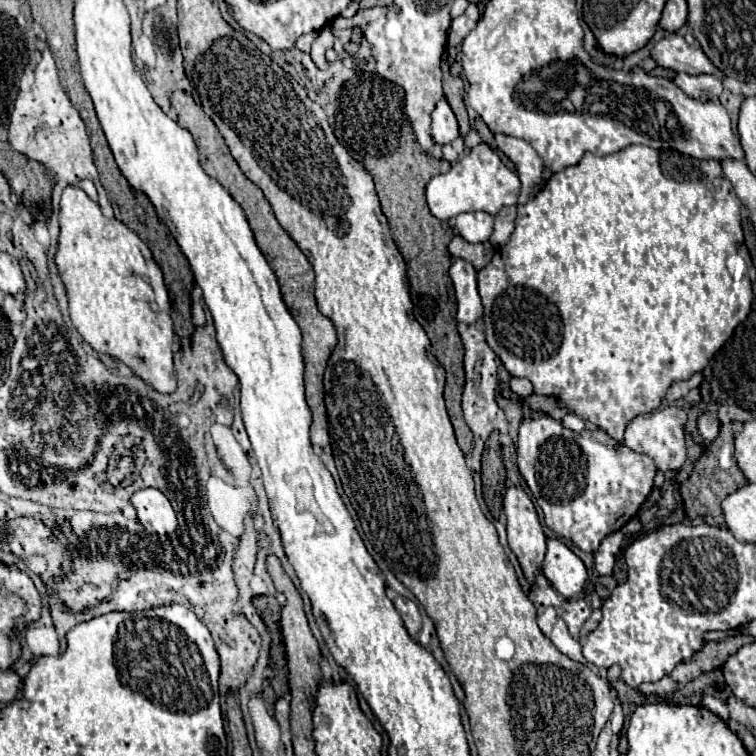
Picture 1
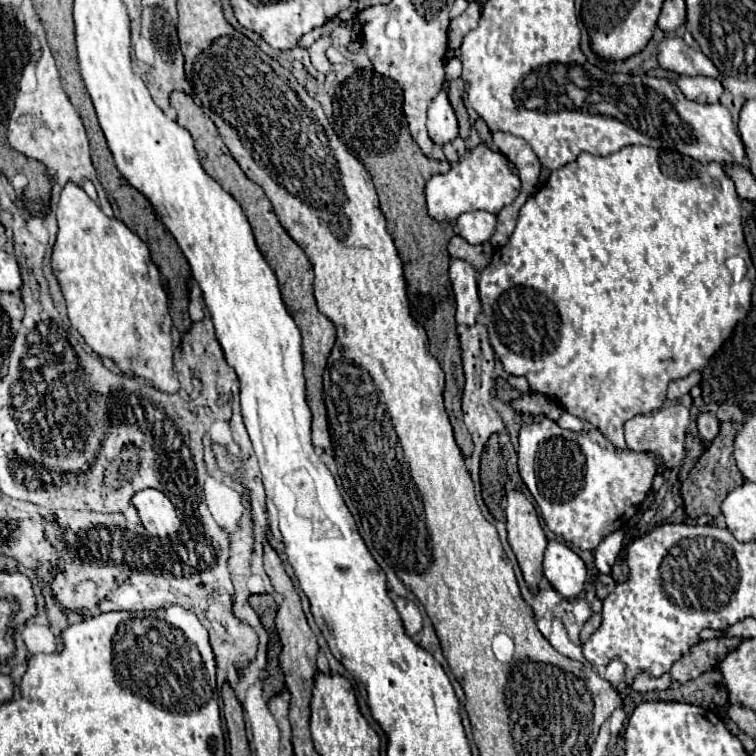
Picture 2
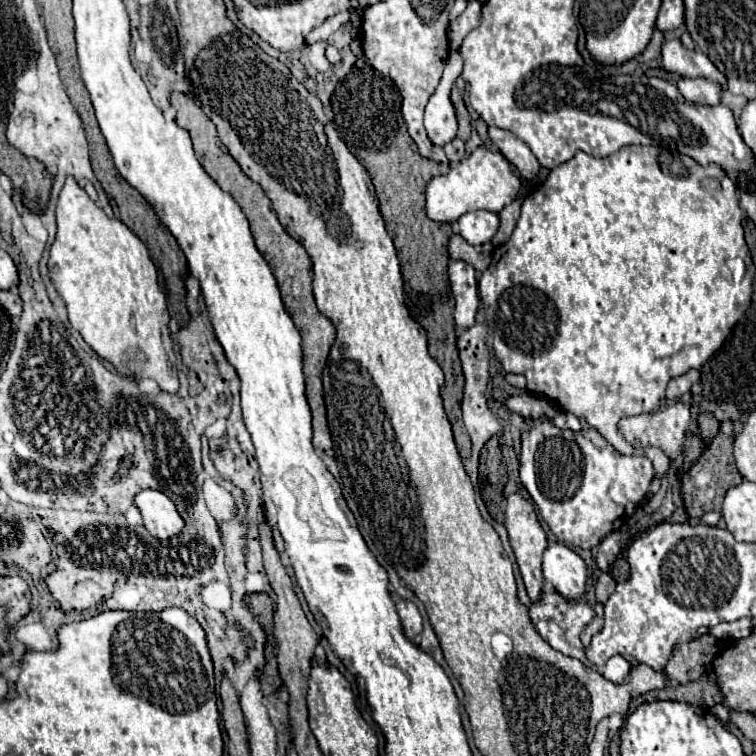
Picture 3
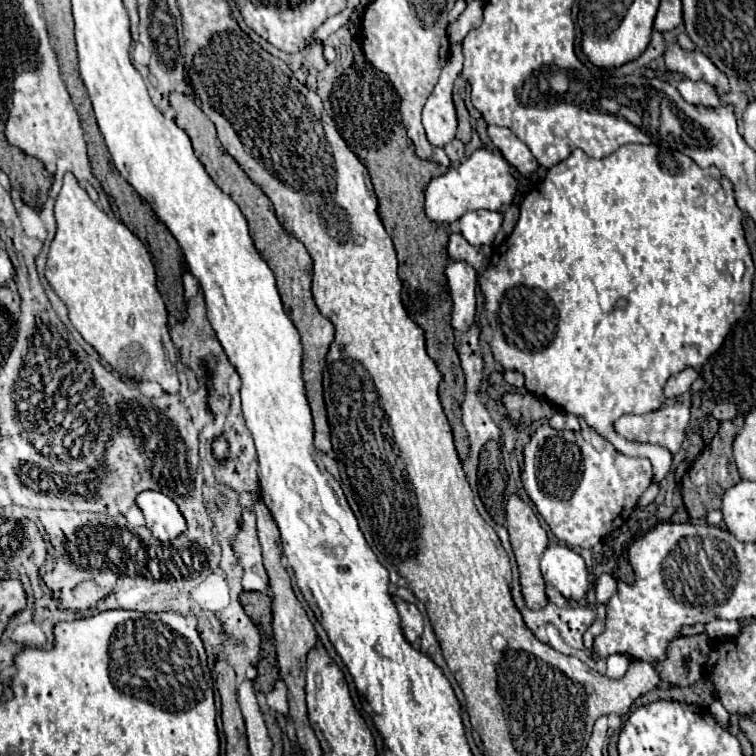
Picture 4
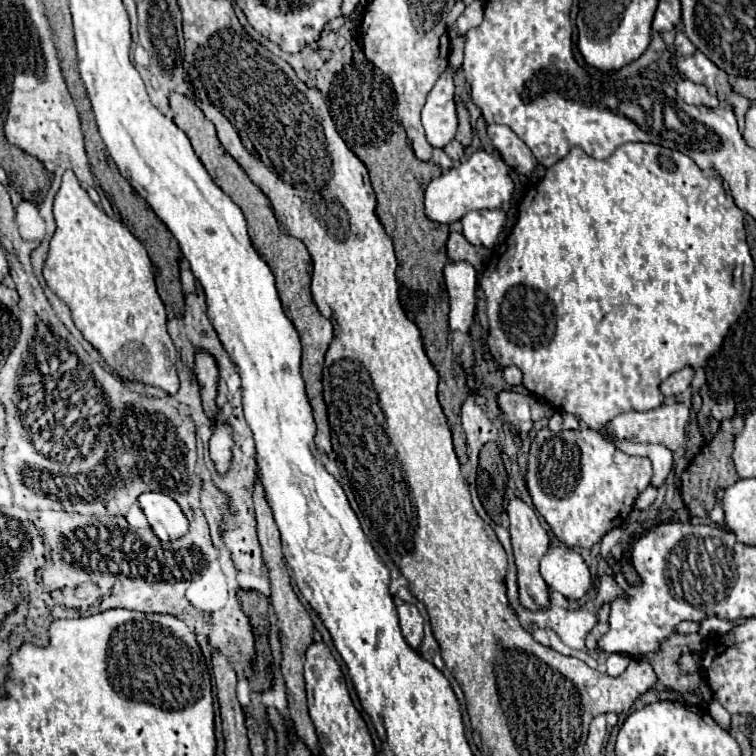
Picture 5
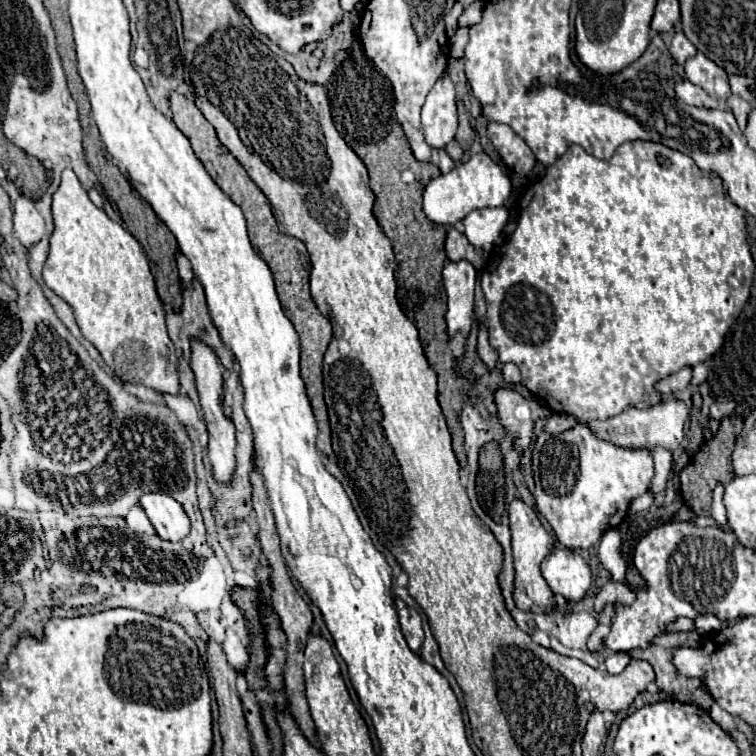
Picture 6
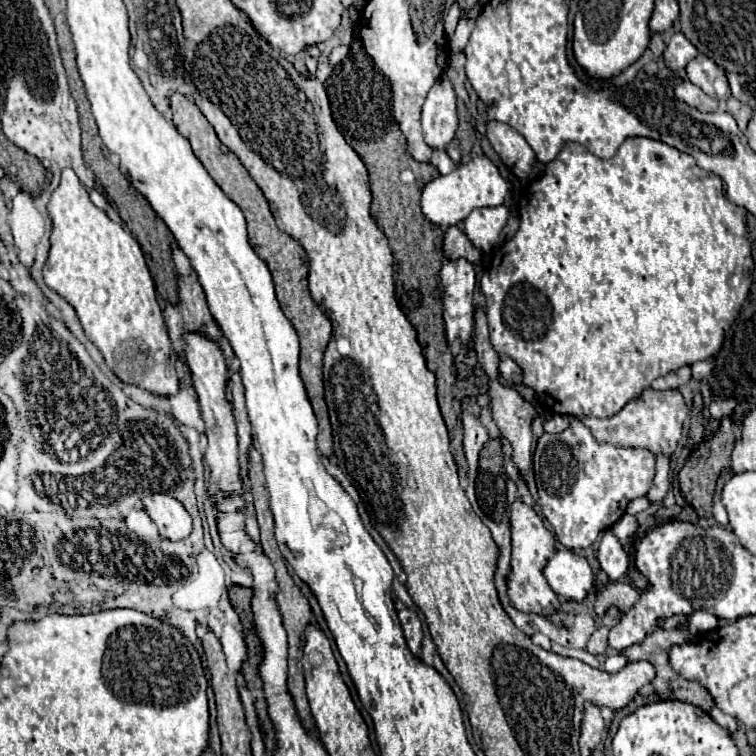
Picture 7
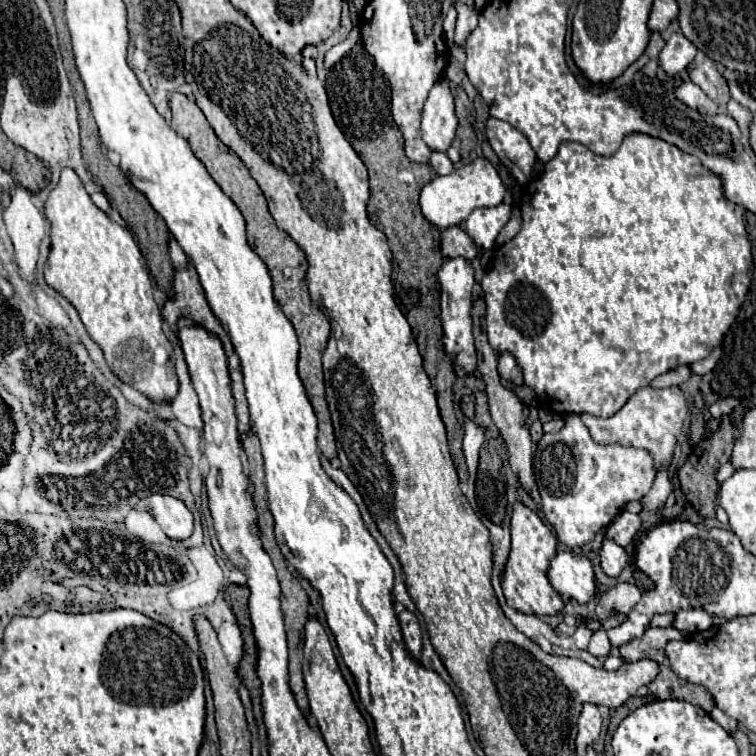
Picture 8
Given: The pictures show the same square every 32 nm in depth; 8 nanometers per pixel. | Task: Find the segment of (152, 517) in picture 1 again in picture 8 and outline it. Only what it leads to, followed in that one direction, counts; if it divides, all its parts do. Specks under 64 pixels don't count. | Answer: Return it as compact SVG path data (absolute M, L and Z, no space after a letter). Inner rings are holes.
M154 494L148 498L150 514L158 522L158 526L164 530L166 536L174 540L186 540L194 532L192 526L192 512L184 506L182 500L172 496Z

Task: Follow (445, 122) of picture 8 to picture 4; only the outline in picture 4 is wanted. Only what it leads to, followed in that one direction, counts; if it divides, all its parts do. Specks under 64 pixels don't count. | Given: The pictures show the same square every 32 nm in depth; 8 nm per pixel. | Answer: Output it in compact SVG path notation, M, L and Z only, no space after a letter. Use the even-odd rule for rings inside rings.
M462 44L450 46L450 58L422 110L422 124L432 146L446 146L456 134L456 110L452 102L452 88L456 76L462 72Z

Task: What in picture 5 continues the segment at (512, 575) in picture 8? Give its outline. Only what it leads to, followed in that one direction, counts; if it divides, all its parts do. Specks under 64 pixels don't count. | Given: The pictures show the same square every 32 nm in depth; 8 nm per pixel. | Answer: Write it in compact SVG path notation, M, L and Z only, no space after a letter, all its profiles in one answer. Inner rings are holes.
M512 498L510 500L508 516L510 516L510 534L512 534L512 548L514 548L514 562L516 562L516 570L518 570L518 600L520 600L520 604L524 608L528 608L532 612L540 612L540 610L548 608L548 604L550 604L548 584L540 576L540 568L538 568L540 566L540 558L550 548L550 536L542 528L536 512L526 502L522 502L520 498Z

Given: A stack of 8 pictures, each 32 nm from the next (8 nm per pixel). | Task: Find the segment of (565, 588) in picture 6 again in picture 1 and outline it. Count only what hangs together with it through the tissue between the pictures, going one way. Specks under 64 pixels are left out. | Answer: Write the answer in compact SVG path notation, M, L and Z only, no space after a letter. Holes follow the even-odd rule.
M550 538L548 550L542 566L548 582L564 596L572 598L584 590L586 582L586 566L584 562L560 540Z

